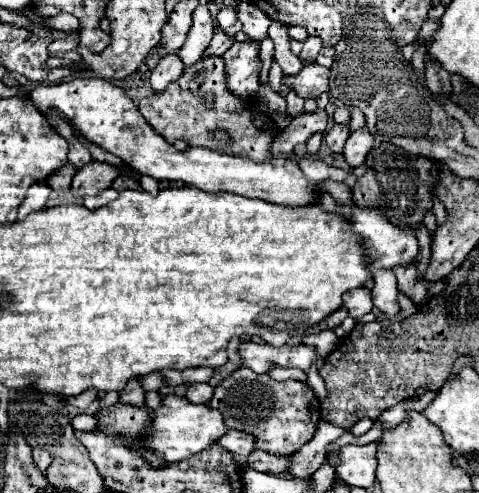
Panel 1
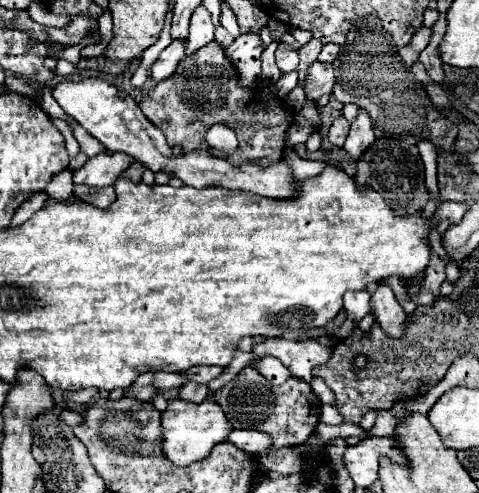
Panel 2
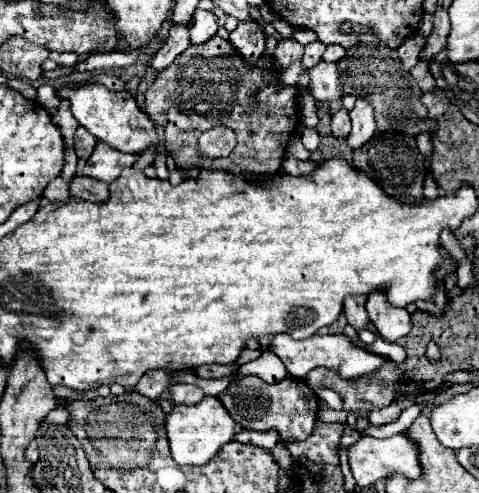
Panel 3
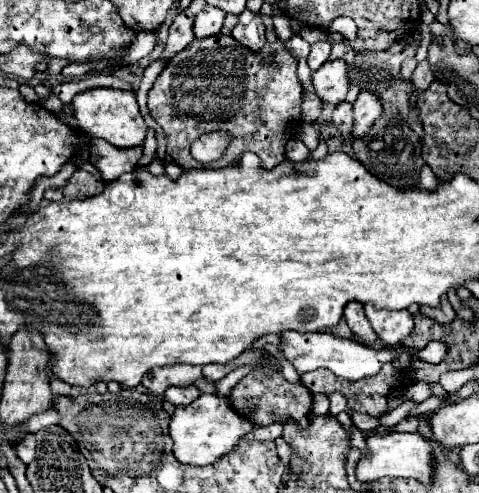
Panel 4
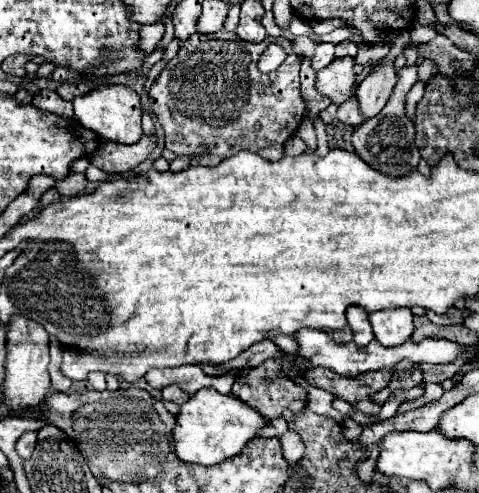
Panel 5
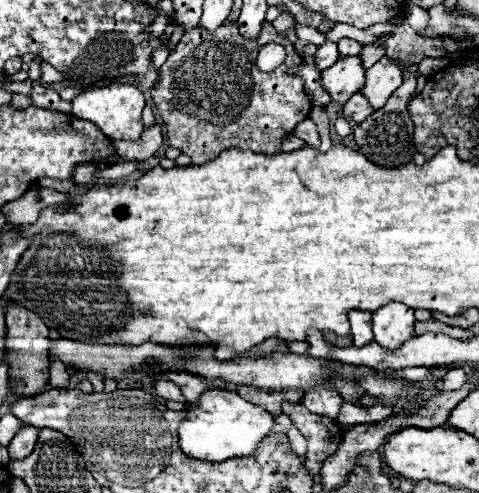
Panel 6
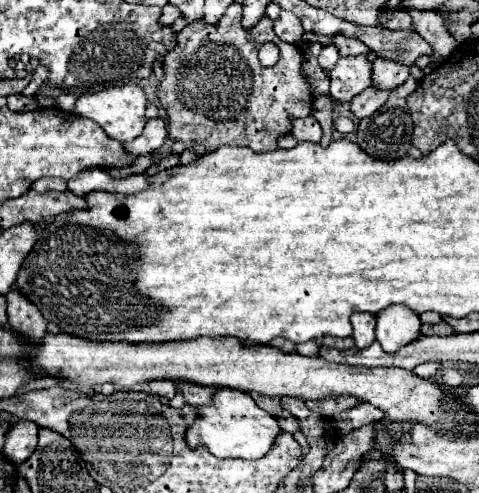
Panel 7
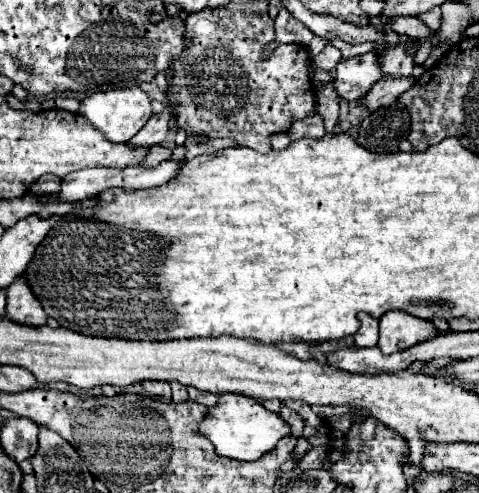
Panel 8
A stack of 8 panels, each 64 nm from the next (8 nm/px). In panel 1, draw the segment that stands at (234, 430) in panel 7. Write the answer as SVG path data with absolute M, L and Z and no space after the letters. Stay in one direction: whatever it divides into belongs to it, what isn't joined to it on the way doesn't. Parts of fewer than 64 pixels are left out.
M164 396L162 400L162 408L154 410L154 422L152 422L152 438L150 442L146 440L146 446L154 452L160 452L160 456L172 464L172 462L182 462L188 460L190 456L200 454L202 450L206 450L210 444L218 442L224 434L228 432L228 428L224 426L224 418L216 408L210 408L208 404L192 404L186 398L180 396Z

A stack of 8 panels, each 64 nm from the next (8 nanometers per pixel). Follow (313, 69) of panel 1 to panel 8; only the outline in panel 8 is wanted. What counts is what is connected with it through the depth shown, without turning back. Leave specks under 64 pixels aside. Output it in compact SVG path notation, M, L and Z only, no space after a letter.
M368 52L362 56L340 60L332 76L336 80L336 92L340 94L340 98L360 100L382 78L380 54Z

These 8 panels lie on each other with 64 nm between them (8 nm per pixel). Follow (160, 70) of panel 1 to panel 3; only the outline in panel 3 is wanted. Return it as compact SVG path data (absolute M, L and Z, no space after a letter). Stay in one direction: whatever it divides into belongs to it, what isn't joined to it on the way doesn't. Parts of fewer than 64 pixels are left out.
M172 24L170 34L166 38L166 44L158 50L158 54L154 56L154 60L150 62L158 72L168 68L168 64L172 64L172 60L184 52L190 46L190 36L188 36L188 24Z

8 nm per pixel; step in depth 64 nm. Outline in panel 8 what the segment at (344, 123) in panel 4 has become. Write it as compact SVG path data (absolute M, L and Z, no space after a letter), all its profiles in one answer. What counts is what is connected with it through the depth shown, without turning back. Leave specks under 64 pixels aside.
M386 76L386 78L380 78L372 90L368 92L368 96L364 98L364 106L368 110L376 110L376 108L382 108L382 106L390 106L394 104L394 100L406 92L408 88L412 88L412 84L416 82L414 76Z

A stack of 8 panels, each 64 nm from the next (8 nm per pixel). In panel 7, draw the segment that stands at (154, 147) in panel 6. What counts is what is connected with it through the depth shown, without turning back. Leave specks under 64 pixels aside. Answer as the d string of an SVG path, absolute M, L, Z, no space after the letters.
M160 116L158 118L150 118L146 122L142 134L138 138L134 138L132 142L124 144L124 148L128 152L134 152L134 156L142 156L142 154L158 150L166 142L166 136L168 136L168 130L166 130L164 120Z

